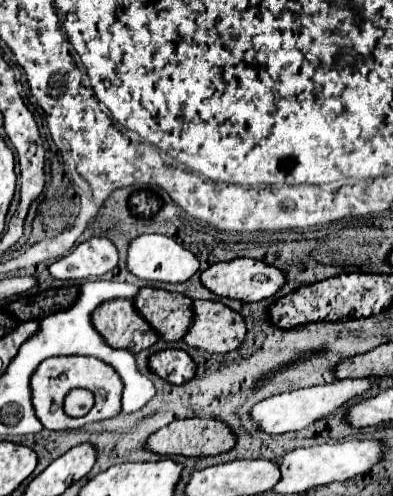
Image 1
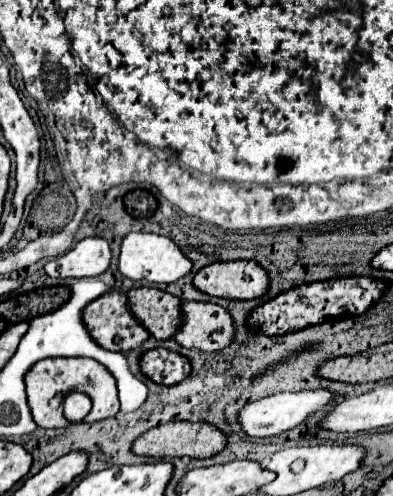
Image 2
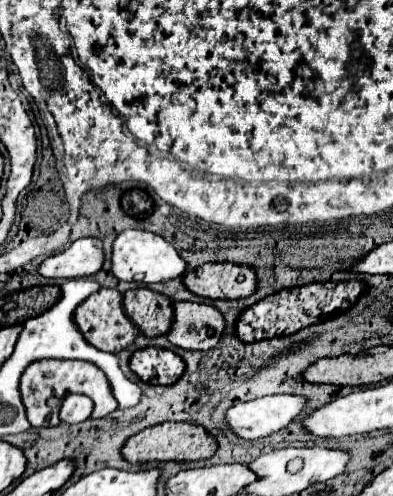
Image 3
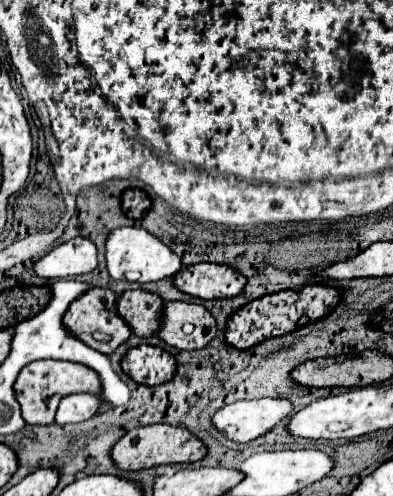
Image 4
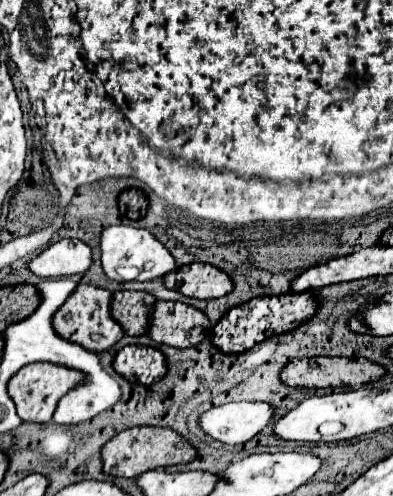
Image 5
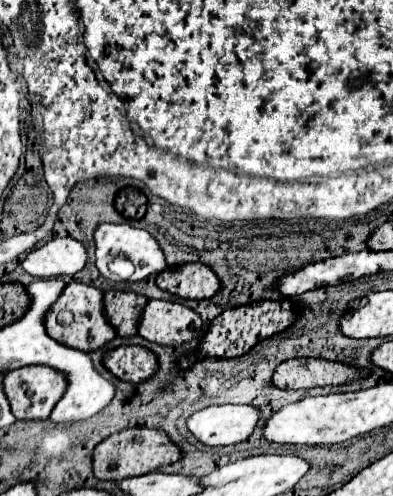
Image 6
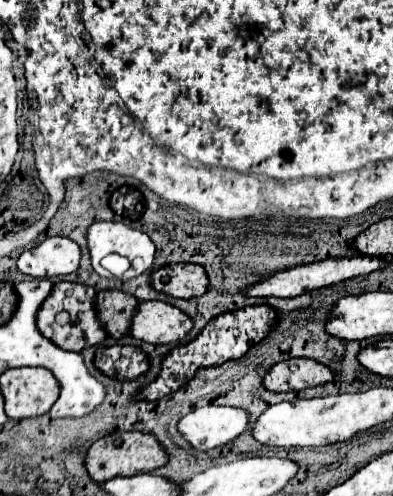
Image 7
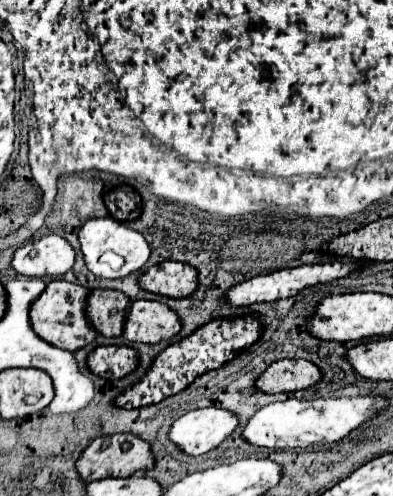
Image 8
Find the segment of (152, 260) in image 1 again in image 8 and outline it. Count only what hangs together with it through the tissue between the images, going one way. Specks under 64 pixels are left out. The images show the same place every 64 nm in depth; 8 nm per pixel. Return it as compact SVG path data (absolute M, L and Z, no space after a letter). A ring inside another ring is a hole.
M92 218L92 220L86 220L80 230L78 230L78 242L80 242L80 250L84 254L84 262L88 266L88 270L100 278L122 278L122 276L128 276L136 270L140 270L148 258L150 258L150 246L148 242L144 240L144 236L132 228L126 228L124 224L116 222L114 218ZM106 250L114 250L116 254L120 254L126 262L120 270L112 270L110 266L106 264L98 264L98 258L106 252Z

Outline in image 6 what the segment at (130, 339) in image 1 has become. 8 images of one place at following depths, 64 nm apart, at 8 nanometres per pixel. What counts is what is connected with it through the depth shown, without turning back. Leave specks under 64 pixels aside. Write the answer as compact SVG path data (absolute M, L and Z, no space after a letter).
M68 282L60 294L60 298L48 308L44 326L50 338L58 340L64 346L82 350L82 352L92 352L108 344L112 338L116 338L114 328L104 316L104 304L102 304L102 290L80 284L80 282Z

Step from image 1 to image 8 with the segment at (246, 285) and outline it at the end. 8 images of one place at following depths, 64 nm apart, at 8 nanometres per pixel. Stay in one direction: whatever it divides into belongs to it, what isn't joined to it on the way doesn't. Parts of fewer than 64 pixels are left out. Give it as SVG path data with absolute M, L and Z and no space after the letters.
M162 262L144 270L138 284L146 292L184 298L196 290L196 270L182 262Z

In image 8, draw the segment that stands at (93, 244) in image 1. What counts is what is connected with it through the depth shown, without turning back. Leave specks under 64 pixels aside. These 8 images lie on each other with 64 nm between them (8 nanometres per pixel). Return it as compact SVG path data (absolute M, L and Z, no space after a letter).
M42 236L32 244L20 246L12 256L12 268L30 278L60 276L66 274L74 264L72 246L60 236Z

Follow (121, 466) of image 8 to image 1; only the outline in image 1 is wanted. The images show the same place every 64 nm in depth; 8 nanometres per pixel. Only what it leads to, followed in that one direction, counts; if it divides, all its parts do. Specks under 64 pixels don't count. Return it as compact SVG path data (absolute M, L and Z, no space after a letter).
M188 418L188 420L176 420L160 430L156 430L144 444L148 448L148 452L154 454L162 454L162 456L172 456L172 454L180 454L180 456L216 456L222 452L228 452L230 448L234 448L234 434L230 432L230 428L214 418Z

